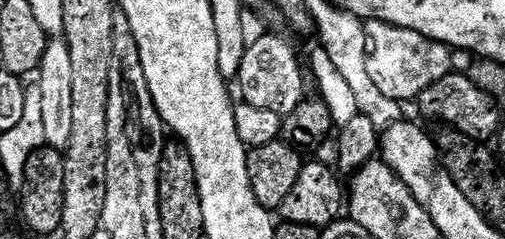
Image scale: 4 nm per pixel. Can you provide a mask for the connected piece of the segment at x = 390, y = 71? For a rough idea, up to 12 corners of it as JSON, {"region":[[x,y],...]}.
{"region":[[364,24],[366,69],[386,97],[419,100],[452,51],[414,29]]}

